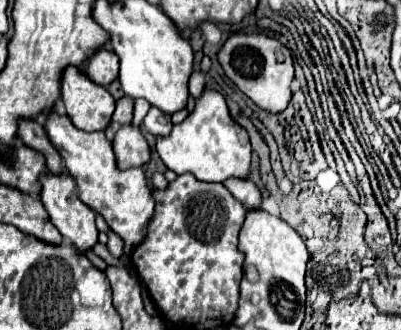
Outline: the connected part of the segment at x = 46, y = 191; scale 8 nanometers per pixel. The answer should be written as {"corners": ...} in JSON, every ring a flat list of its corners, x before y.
{"corners":[[46,174,44,178,40,178,40,184,42,184,40,200,42,200,44,208,48,210,50,220,58,228,58,232,64,238,68,238,68,242,78,250,78,254,86,254,88,250,92,250,94,244,98,242,98,230,96,230,96,224,94,224,94,212,78,198,76,182,72,182,72,176,68,176,68,174,60,174,60,176]]}

